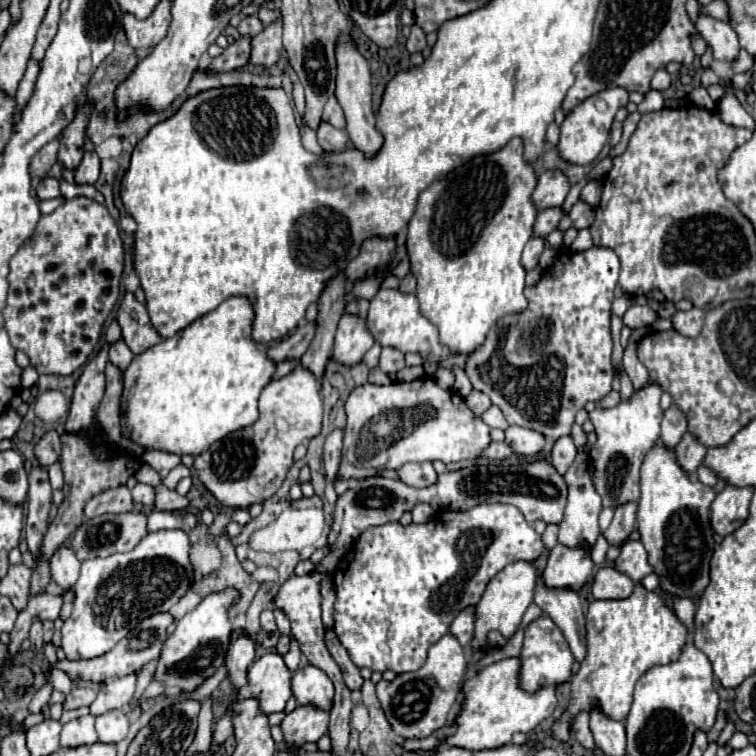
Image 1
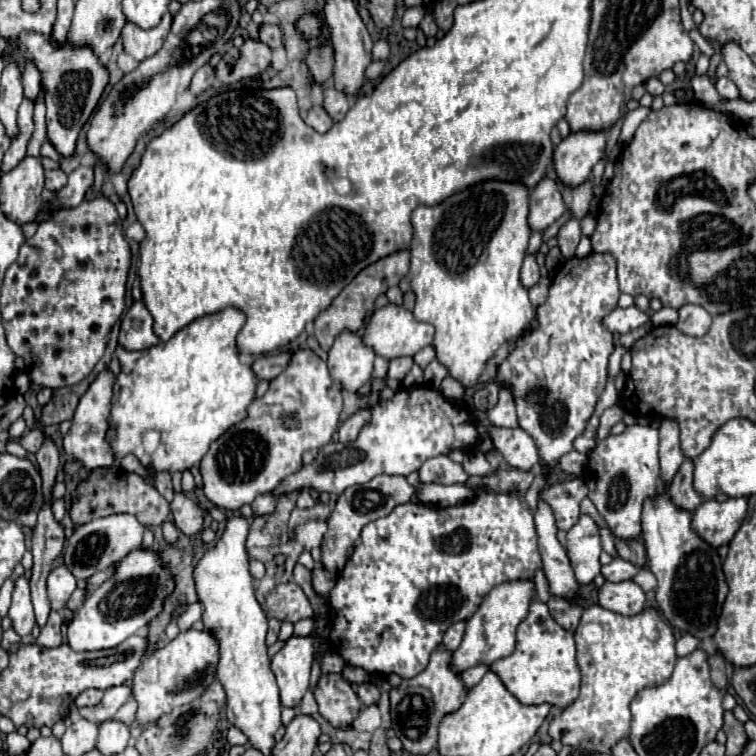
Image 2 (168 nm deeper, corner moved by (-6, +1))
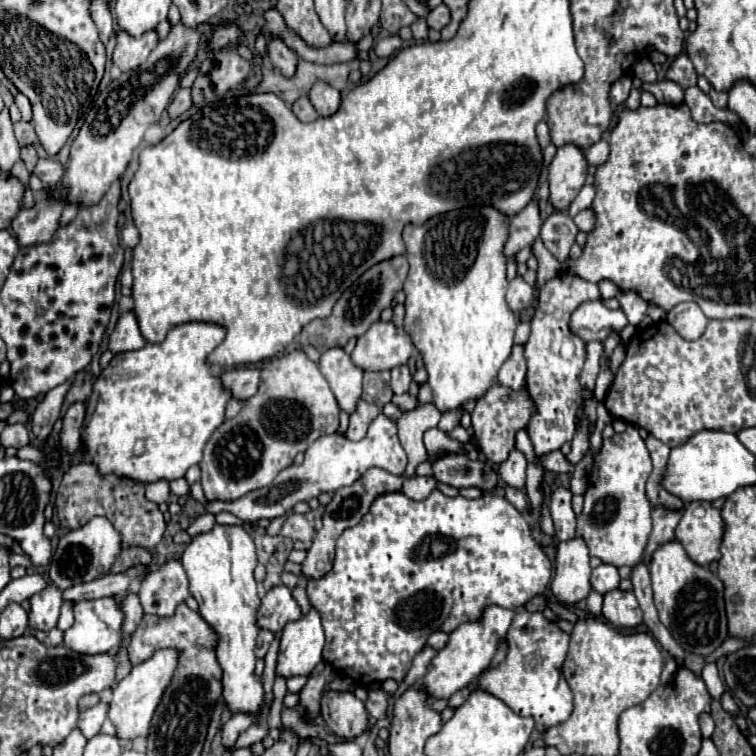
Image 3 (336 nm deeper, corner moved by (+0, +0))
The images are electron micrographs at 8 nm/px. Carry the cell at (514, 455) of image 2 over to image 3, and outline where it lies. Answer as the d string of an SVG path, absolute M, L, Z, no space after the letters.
M513 449L509 457L499 465L499 477L517 489L525 487L525 469L527 469L527 459L521 451Z

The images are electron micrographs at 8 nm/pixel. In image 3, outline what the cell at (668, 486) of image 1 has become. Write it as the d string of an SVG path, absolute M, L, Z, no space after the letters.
M679 541L659 545L649 561L655 607L661 623L685 653L709 655L727 639L727 619L723 607L723 583L709 567L691 561Z

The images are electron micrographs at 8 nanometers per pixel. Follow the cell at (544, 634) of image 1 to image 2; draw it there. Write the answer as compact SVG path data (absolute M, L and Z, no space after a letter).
M533 600L529 614L517 626L517 648L511 656L497 660L491 670L497 670L501 682L521 704L551 704L567 708L579 696L579 668L575 656L573 632L561 628L549 614L547 604Z

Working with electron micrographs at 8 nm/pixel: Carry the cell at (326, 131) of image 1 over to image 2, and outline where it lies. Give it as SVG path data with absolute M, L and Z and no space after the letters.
M311 106L309 108L309 112L307 112L307 120L305 120L311 128L315 128L317 132L327 132L329 128L331 128L331 124L333 124L333 120L329 118L329 114L325 112L325 108L323 106Z

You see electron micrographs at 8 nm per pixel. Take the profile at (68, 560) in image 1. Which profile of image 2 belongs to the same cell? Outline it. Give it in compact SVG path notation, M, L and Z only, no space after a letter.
M63 564L57 566L55 570L51 570L51 574L47 578L47 596L49 596L51 610L61 612L75 588L77 588L77 580Z

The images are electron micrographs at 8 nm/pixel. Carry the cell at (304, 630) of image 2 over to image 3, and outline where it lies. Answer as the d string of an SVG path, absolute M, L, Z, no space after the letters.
M297 586L293 590L293 596L295 597L295 600L299 603L302 614L306 615L312 607L306 593L306 589L301 586Z

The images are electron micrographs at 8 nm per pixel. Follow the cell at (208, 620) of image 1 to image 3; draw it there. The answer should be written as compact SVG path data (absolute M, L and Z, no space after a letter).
M159 649L147 661L135 665L131 673L117 683L113 689L113 699L109 703L109 719L115 723L119 739L135 739L149 733L153 713L161 703L167 685L171 683L171 677L179 665L179 657L181 653L177 649Z

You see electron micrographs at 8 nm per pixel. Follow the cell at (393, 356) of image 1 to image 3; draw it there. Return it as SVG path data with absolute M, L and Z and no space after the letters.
M397 365L397 367L391 369L391 389L393 389L393 393L397 393L397 395L407 393L409 383L411 383L411 373L409 373L407 365Z

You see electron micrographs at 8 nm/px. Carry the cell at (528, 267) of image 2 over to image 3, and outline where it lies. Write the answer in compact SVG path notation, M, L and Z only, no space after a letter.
M517 275L517 277L509 283L509 289L507 289L507 303L509 303L511 311L513 311L513 313L519 313L519 311L523 311L525 307L529 307L531 295L533 295L531 285L529 285L521 275Z

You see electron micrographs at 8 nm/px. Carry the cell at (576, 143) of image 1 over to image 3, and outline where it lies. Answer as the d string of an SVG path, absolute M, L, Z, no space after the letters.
M567 143L557 149L553 161L549 163L549 201L557 211L567 211L569 203L577 197L587 179L587 159L585 149Z

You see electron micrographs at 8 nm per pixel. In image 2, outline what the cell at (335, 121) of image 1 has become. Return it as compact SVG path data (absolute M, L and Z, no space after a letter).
M325 86L323 96L325 96L323 108L327 110L327 114L329 114L335 122L343 120L343 118L345 118L345 114L349 112L349 100L347 100L345 92L335 90L333 86Z

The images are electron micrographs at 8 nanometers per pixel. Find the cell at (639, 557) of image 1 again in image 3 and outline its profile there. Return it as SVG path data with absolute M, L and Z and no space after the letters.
M601 563L597 569L593 569L593 575L591 575L591 587L599 593L607 593L611 589L617 589L619 587L619 573L617 573L617 567L613 565L607 565L607 563Z

